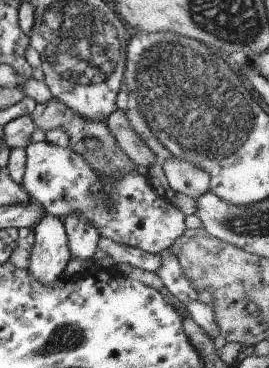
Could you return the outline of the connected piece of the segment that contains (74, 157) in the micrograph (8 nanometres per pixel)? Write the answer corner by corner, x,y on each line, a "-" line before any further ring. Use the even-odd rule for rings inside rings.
30,142
24,147
24,169
20,185
26,195
36,202
45,215
63,219
69,214
80,216
96,233
107,240
127,245
131,248
149,254
159,254
163,249
169,248
186,230
184,218
167,199
157,196
145,173
141,170
119,174
117,179
113,176
100,176
84,161
81,155
69,147
58,147
45,142

